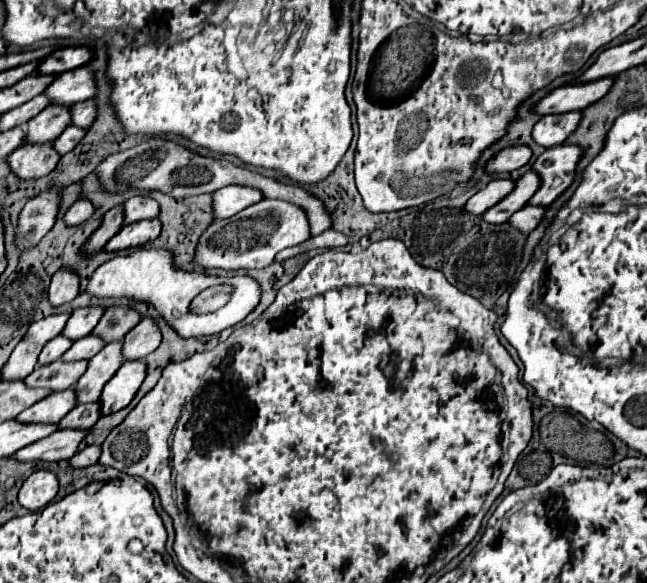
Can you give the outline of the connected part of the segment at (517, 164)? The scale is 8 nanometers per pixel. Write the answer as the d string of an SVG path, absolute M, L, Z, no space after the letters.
M512 146L512 148L502 148L498 154L494 154L486 162L486 172L488 174L500 174L500 172L512 172L522 168L532 156L532 150L528 146Z

